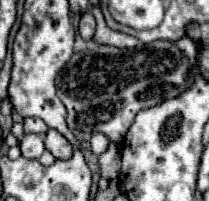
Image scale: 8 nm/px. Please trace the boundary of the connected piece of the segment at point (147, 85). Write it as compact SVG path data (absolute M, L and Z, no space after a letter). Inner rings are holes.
M155 40L151 44L137 44L135 50L99 46L77 52L63 66L55 84L57 96L67 108L67 126L71 130L101 132L109 142L121 146L135 114L191 88L193 74L187 56L183 56L175 42Z

